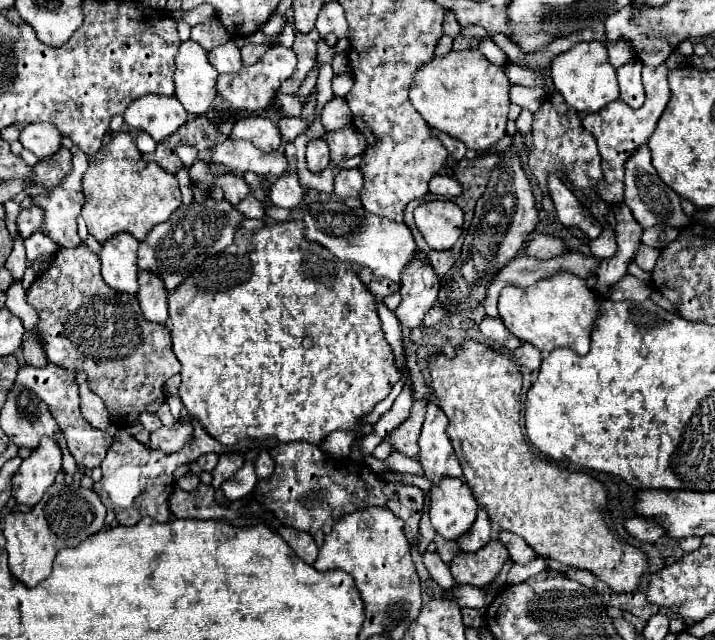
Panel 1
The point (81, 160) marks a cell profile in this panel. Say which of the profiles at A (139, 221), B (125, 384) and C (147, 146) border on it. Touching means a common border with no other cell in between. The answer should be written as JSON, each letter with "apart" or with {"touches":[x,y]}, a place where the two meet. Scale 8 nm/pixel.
{"A":{"touches":[82,186]},"B":{"touches":[70,248]},"C":"apart"}

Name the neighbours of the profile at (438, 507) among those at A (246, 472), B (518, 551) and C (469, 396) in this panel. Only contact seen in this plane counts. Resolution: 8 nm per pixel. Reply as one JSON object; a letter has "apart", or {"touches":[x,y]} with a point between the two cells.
{"A":"apart","B":"apart","C":{"touches":[472,492]}}

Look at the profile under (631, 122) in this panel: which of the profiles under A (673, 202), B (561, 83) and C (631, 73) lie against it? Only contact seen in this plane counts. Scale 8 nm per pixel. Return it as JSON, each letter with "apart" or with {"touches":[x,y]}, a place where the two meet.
{"A":{"touches":[624,169]},"B":{"touches":[603,107]},"C":{"touches":[644,93]}}

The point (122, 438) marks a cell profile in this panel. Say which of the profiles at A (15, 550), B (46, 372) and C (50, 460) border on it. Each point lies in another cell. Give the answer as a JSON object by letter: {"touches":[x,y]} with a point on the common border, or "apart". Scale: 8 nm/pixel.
{"A":{"touches":[99,498]},"B":{"touches":[107,449]},"C":"apart"}

